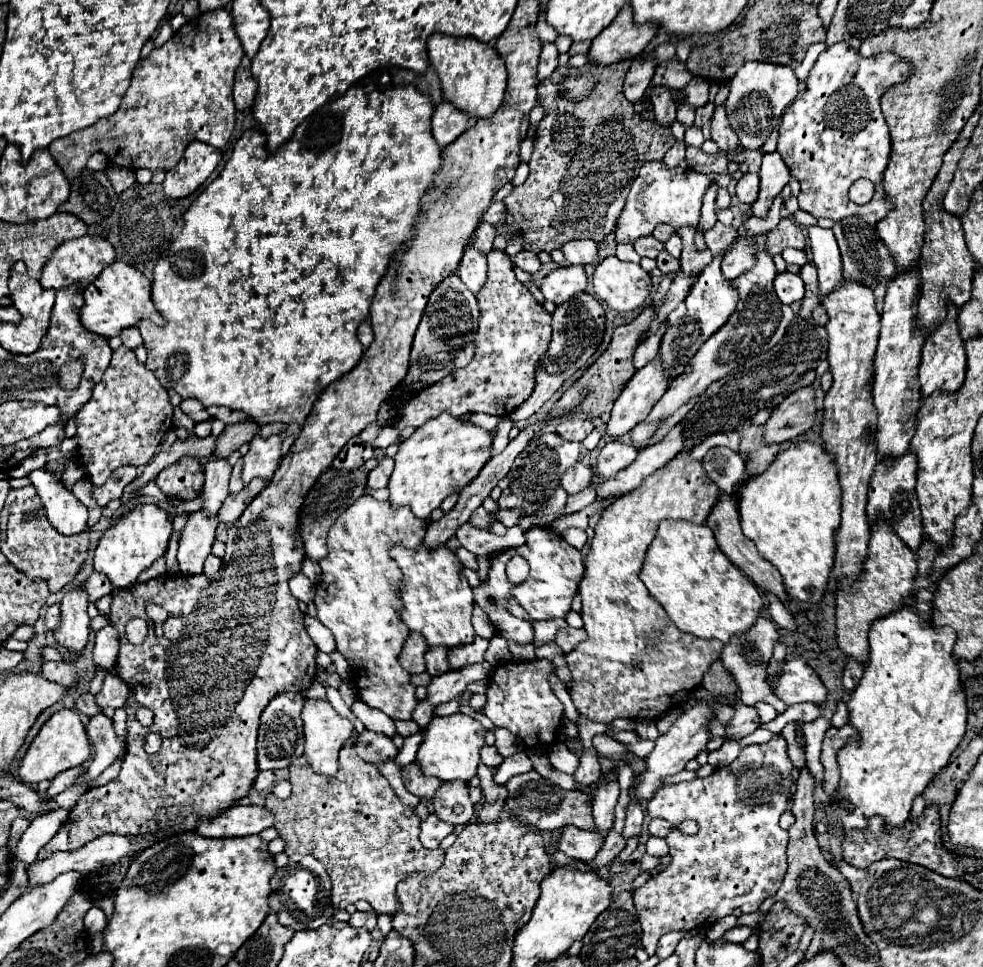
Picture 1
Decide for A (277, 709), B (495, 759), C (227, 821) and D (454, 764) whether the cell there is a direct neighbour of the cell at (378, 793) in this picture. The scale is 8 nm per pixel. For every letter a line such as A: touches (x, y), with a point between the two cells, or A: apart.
A: touches (295, 759)
B: apart
C: touches (272, 814)
D: apart

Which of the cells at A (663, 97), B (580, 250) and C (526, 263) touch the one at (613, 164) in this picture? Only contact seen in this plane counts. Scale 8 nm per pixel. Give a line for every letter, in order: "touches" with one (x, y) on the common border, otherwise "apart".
A: touches (662, 124)
B: touches (578, 239)
C: touches (531, 251)

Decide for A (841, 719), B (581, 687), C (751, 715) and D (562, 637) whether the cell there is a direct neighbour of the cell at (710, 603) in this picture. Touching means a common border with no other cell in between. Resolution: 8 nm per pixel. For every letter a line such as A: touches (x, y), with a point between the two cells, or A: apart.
A: apart
B: touches (656, 599)
C: apart
D: apart

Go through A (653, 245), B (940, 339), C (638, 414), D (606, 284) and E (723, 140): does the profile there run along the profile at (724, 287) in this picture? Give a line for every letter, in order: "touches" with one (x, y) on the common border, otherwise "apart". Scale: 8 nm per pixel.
A: apart
B: apart
C: touches (662, 370)
D: apart
E: apart

